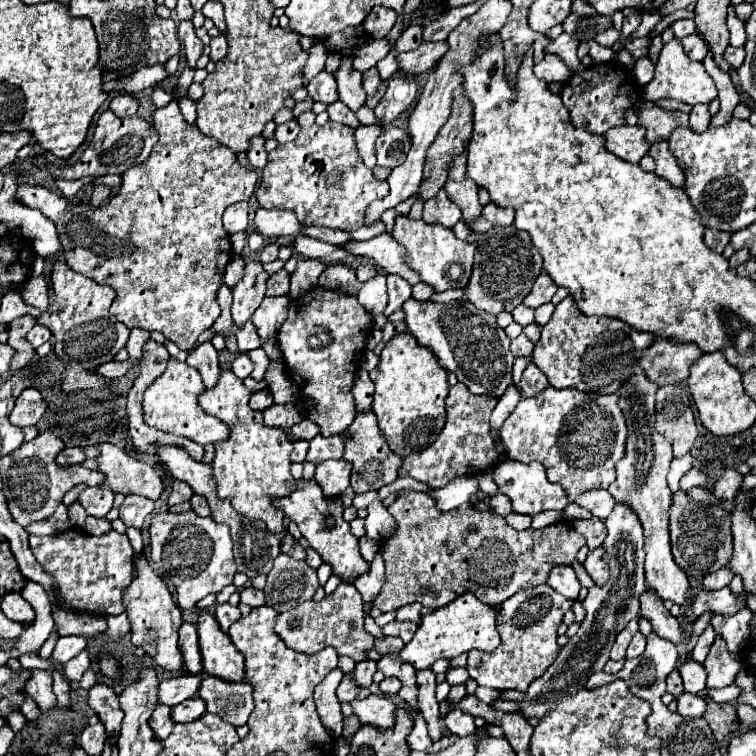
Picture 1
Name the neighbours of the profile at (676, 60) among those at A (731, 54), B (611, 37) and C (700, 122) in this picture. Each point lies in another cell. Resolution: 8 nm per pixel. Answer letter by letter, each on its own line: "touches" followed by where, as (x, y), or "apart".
A: apart
B: apart
C: touches (700, 103)

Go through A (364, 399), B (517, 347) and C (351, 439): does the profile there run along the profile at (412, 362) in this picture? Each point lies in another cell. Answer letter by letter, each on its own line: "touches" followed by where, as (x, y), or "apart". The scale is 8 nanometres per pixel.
A: touches (373, 390)
B: apart
C: touches (383, 435)

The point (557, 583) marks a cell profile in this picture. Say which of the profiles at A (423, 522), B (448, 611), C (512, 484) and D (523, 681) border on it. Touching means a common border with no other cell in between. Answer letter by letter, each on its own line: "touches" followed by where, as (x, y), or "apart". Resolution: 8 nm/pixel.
A: touches (555, 567)
B: apart
C: apart
D: touches (558, 592)

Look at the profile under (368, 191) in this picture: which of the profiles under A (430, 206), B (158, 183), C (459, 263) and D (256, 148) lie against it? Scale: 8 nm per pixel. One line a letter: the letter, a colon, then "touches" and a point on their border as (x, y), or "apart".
A: apart
B: touches (258, 182)
C: apart
D: touches (265, 163)

